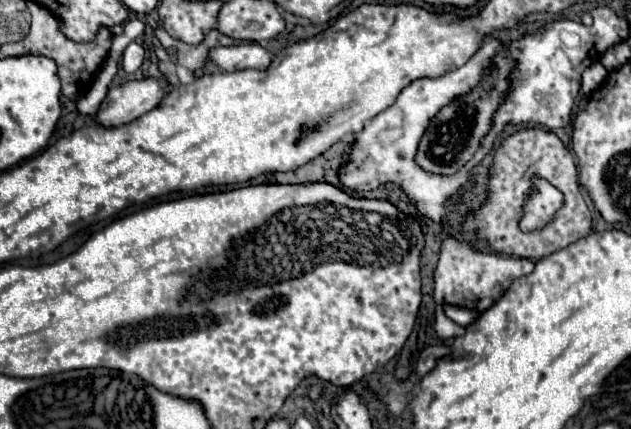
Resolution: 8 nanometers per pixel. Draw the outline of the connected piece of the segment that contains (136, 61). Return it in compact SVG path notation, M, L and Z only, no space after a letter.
M130 41L128 47L124 49L124 55L122 55L122 67L126 73L134 73L136 69L140 69L144 61L144 47L136 41Z

